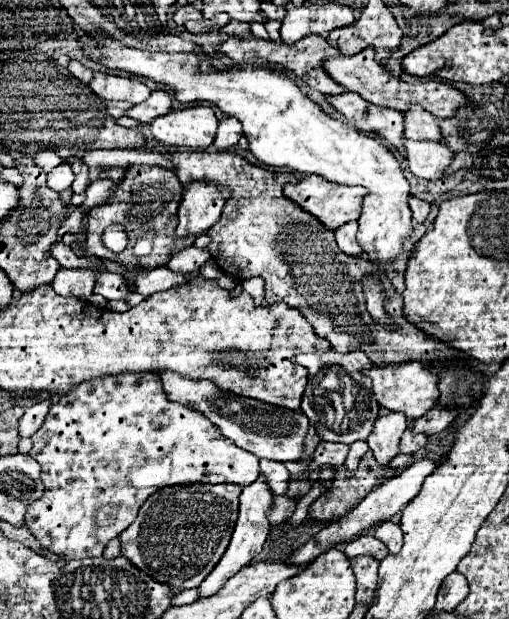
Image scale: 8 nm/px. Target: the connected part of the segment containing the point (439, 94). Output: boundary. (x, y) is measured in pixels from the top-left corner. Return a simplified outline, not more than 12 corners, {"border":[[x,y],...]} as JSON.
{"border":[[374,50],[330,56],[334,82],[376,106],[420,104],[454,116],[466,96],[446,82],[394,78]]}

